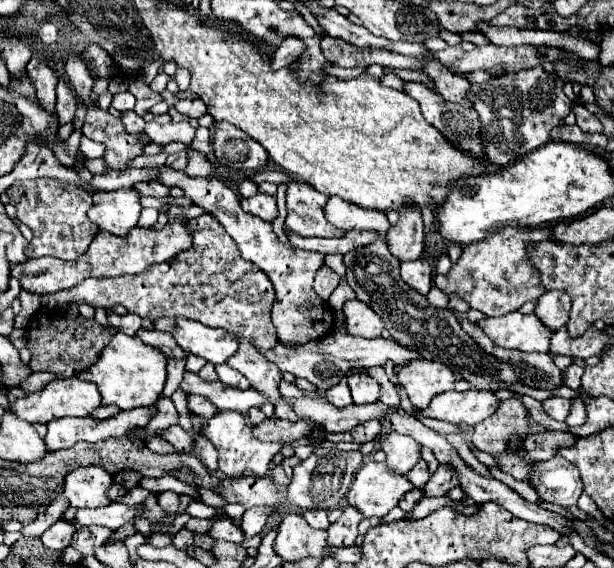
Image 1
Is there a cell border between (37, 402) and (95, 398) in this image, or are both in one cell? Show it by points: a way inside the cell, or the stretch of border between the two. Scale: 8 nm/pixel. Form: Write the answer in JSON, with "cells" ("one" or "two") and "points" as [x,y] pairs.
{"cells":"one","points":[[77,392],[94,397]]}

